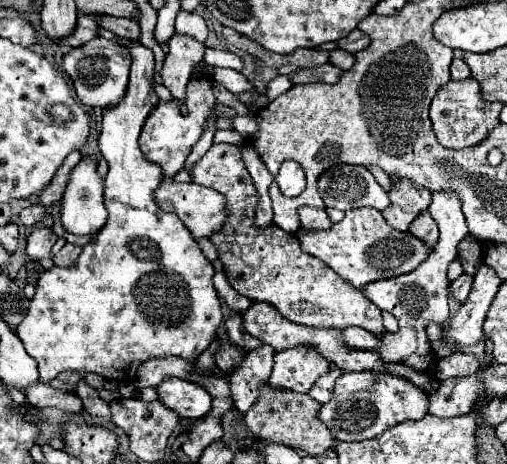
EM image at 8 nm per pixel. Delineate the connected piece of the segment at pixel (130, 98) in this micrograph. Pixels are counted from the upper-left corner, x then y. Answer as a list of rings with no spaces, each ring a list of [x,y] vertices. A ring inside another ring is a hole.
[[[130,42],[128,50],[132,54],[132,68],[126,94],[116,106],[104,112],[102,134],[98,138],[100,154],[110,166],[104,180],[104,206],[108,210],[108,222],[96,234],[94,242],[82,248],[82,254],[72,266],[54,266],[52,270],[44,270],[40,274],[30,310],[24,316],[24,322],[16,328],[26,352],[36,358],[44,384],[50,384],[50,380],[64,370],[96,372],[116,384],[134,382],[138,372],[138,380],[134,382],[136,386],[140,386],[140,376],[190,376],[194,362],[184,360],[196,360],[210,346],[218,326],[222,324],[220,300],[212,286],[212,264],[202,254],[196,238],[180,222],[180,218],[160,210],[154,200],[154,190],[164,180],[164,174],[158,164],[150,162],[142,154],[138,136],[146,116],[158,100],[152,82],[155,58],[153,52],[140,42]]]

